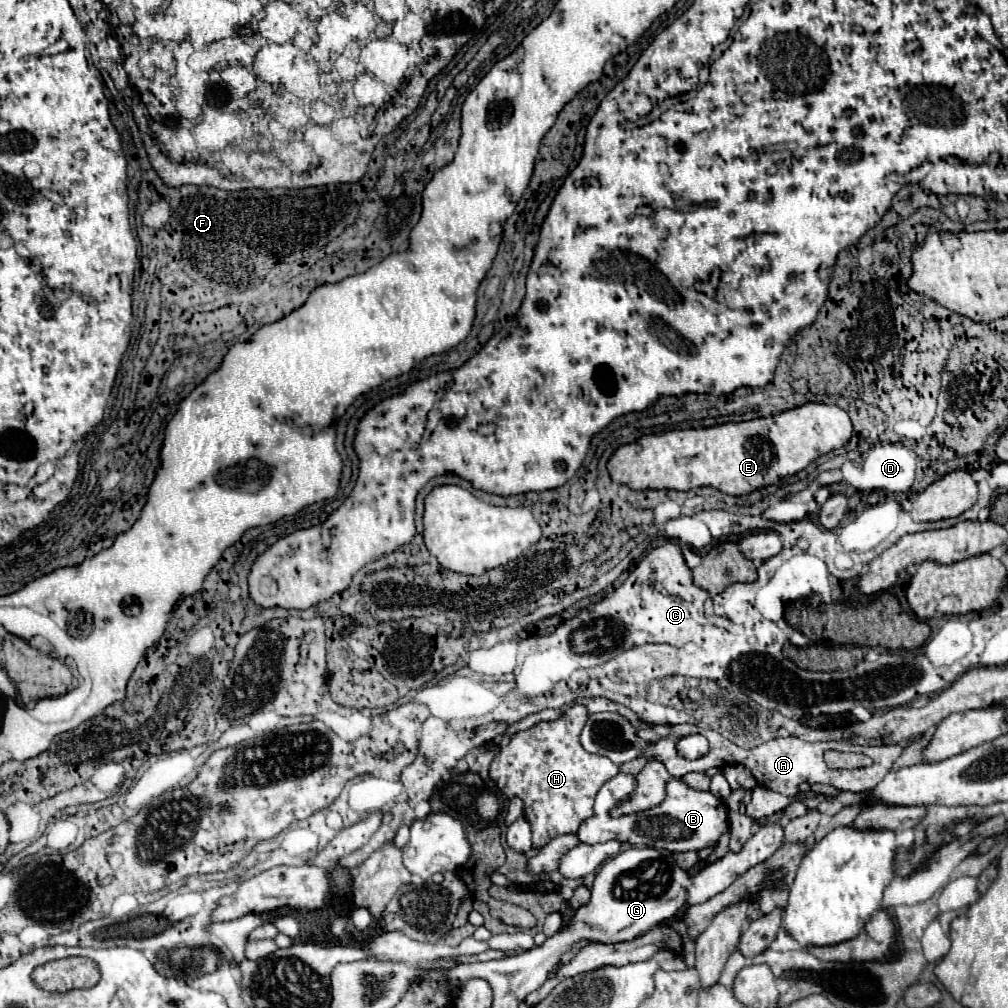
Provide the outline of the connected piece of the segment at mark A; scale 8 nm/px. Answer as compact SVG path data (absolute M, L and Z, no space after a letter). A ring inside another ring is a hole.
M673 725L671 727L671 733L667 733L663 739L659 739L657 743L649 743L649 749L647 753L643 753L641 757L621 765L621 773L633 773L637 775L641 771L641 767L649 761L649 759L659 759L665 763L667 771L675 777L681 777L685 773L691 773L691 771L707 771L711 767L723 767L723 765L743 765L747 767L753 777L757 779L759 785L771 789L771 791L777 791L777 793L783 793L783 795L795 795L795 789L807 781L809 785L813 783L827 783L827 785L835 785L837 789L841 791L865 791L865 789L871 789L873 785L877 785L891 769L893 761L901 755L903 747L897 743L897 745L853 745L853 743L835 743L835 741L817 741L817 743L807 743L807 741L801 741L797 737L777 737L777 739L771 739L759 747L753 747L753 749L741 749L737 747L735 743L731 743L729 739L725 739L723 735L719 735L717 731L713 729L701 729L697 725ZM693 733L699 733L699 735L705 735L707 741L709 741L709 753L703 755L701 759L685 759L681 755L677 755L675 751L675 743L677 739L685 737L685 735L693 735ZM829 749L835 749L835 751L853 751L853 753L863 753L863 755L869 755L873 759L873 767L867 767L867 769L829 769L823 761L823 753L829 751Z

